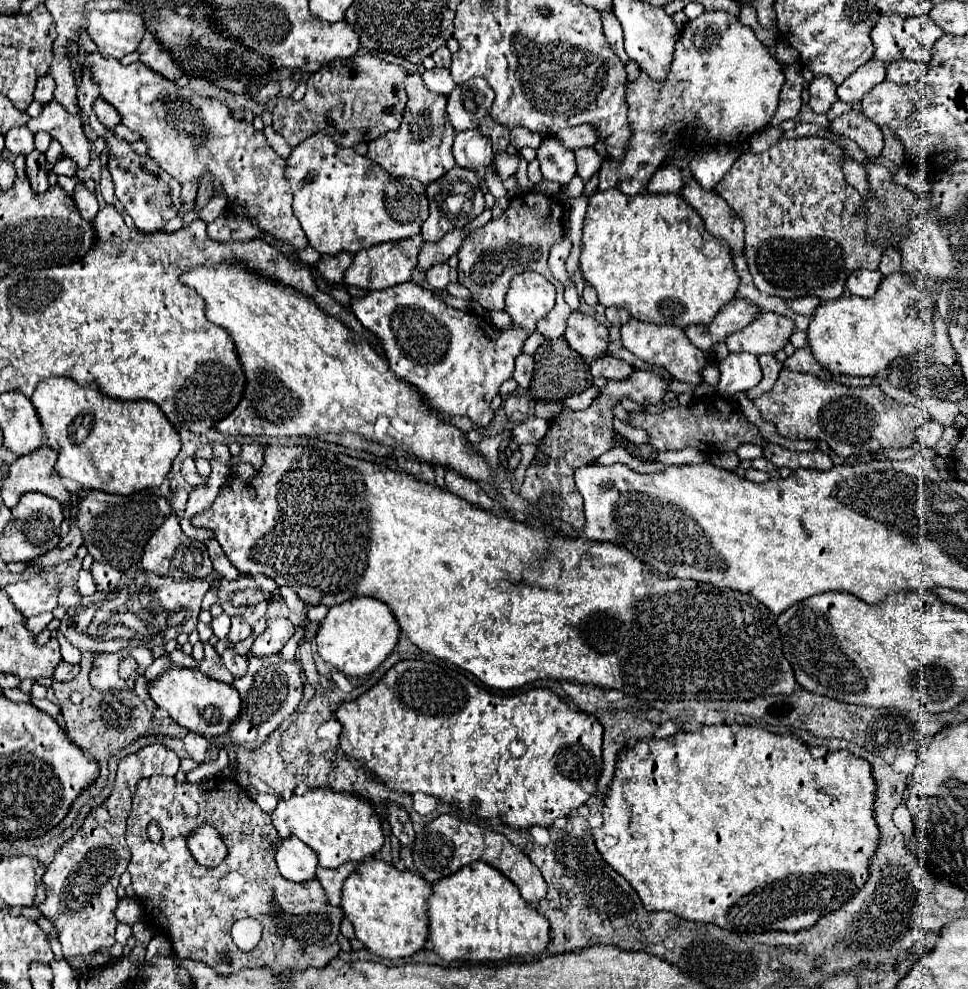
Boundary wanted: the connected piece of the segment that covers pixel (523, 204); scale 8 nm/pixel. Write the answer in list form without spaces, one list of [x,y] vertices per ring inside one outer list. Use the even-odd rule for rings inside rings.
[[[519,193],[509,201],[509,209],[499,217],[491,219],[485,227],[473,231],[473,235],[459,249],[459,283],[471,291],[471,299],[477,301],[487,311],[503,311],[505,295],[509,289],[509,281],[515,273],[535,271],[545,275],[554,283],[557,291],[557,303],[543,319],[537,321],[537,333],[547,339],[559,339],[565,333],[567,317],[571,315],[569,305],[563,299],[563,285],[554,280],[547,259],[549,251],[555,243],[561,241],[563,235],[563,217],[565,207],[557,199],[541,193]]]

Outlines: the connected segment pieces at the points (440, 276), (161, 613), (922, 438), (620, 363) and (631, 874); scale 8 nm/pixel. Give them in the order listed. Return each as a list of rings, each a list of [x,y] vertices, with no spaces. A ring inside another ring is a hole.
[[[441,263],[441,265],[433,265],[429,271],[427,271],[427,281],[435,287],[435,289],[445,289],[449,283],[455,283],[457,281],[457,271],[451,269],[447,263]]]
[[[141,565],[129,567],[129,571],[123,571],[117,591],[109,591],[109,595],[95,591],[83,597],[83,601],[61,619],[59,631],[79,651],[115,653],[125,647],[147,647],[153,651],[157,645],[177,639],[179,633],[191,633],[197,627],[201,601],[209,587],[207,579],[173,581],[173,577],[155,575]]]
[[[927,421],[927,423],[923,423],[923,425],[919,425],[917,429],[915,429],[915,437],[917,437],[917,441],[919,443],[923,443],[923,445],[927,445],[927,447],[935,447],[935,443],[941,439],[941,435],[943,435],[943,425],[939,425],[939,423],[935,423],[935,421]]]
[[[609,355],[591,363],[591,373],[593,373],[593,377],[603,377],[603,379],[621,381],[621,379],[625,379],[625,377],[631,377],[633,371],[635,371],[635,369],[633,369],[629,363],[625,363],[623,359],[609,357]]]
[[[703,725],[701,729],[697,731],[689,731],[689,733],[677,733],[677,735],[671,735],[667,739],[651,739],[651,741],[637,741],[633,747],[627,747],[625,751],[621,751],[619,759],[617,759],[617,767],[615,767],[615,775],[613,775],[613,781],[609,785],[609,793],[605,797],[605,805],[603,805],[603,825],[599,829],[593,829],[593,839],[595,839],[595,847],[597,851],[603,855],[603,859],[621,875],[625,877],[631,887],[637,891],[639,899],[643,901],[645,909],[647,911],[669,911],[681,919],[687,919],[687,921],[697,921],[697,923],[713,923],[721,929],[727,929],[727,931],[735,931],[735,933],[765,933],[765,931],[801,931],[801,929],[809,929],[813,927],[813,923],[817,923],[817,919],[829,911],[837,911],[845,901],[849,901],[859,887],[863,887],[863,883],[867,881],[867,875],[869,875],[869,859],[873,857],[875,849],[877,849],[877,843],[879,843],[879,829],[877,829],[877,823],[873,819],[873,791],[875,791],[875,781],[871,777],[871,765],[865,761],[865,759],[859,759],[855,755],[851,755],[849,751],[837,751],[837,753],[827,753],[825,757],[821,759],[813,759],[809,749],[797,739],[797,737],[791,737],[791,735],[773,735],[769,731],[765,731],[763,727],[751,727],[751,725]],[[817,899],[827,899],[829,901],[829,911],[825,911],[823,903]]]

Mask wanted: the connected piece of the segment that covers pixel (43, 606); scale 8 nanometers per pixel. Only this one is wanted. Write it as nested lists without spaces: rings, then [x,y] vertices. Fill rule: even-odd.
[[[55,571],[37,573],[29,579],[7,585],[5,591],[25,617],[33,617],[45,611],[53,611],[57,607],[59,575]]]

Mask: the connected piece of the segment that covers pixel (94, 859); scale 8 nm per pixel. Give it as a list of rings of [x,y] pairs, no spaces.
[[[157,743],[121,759],[115,777],[115,789],[109,799],[101,807],[91,811],[79,833],[57,851],[55,859],[47,867],[43,875],[43,883],[47,885],[47,899],[37,905],[37,909],[55,925],[66,959],[113,947],[115,927],[119,923],[115,919],[115,909],[119,903],[117,887],[119,877],[127,871],[127,863],[131,857],[125,843],[125,821],[131,811],[131,797],[141,779],[149,779],[153,775],[173,777],[179,769],[179,763],[179,757],[171,749]]]

